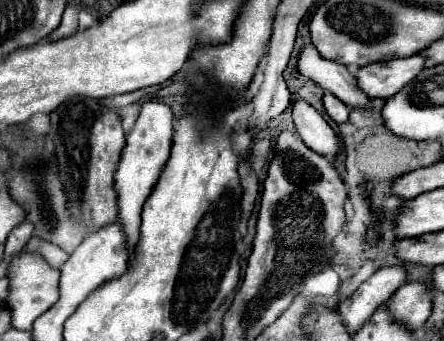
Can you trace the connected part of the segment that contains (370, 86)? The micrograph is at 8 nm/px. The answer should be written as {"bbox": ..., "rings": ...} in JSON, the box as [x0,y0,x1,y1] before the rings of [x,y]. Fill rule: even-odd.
{"bbox":[356,54,428,98],"rings":[[[424,54],[376,62],[360,68],[356,80],[360,84],[360,90],[370,98],[390,98],[408,82],[412,82],[412,78],[416,78],[416,74],[426,68],[426,64],[428,58],[424,58]]]}

